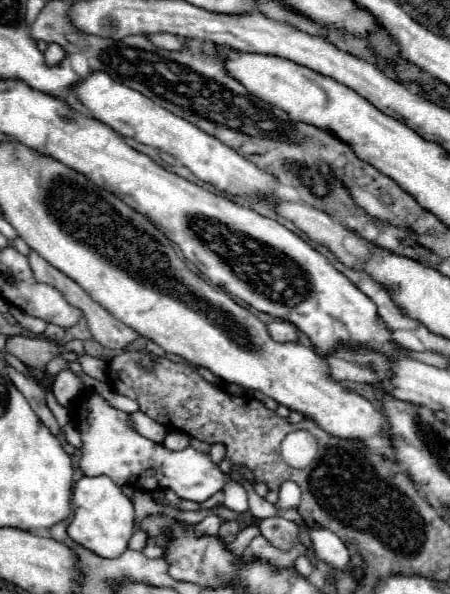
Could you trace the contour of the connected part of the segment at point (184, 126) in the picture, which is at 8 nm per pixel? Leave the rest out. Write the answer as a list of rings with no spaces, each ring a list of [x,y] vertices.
[[[94,71],[86,77],[82,77],[74,87],[72,93],[76,99],[90,111],[90,115],[108,127],[112,127],[122,137],[132,137],[138,143],[158,147],[166,153],[170,153],[174,159],[178,159],[182,165],[186,165],[198,179],[212,183],[220,191],[230,191],[244,197],[260,197],[262,189],[276,187],[276,179],[270,179],[264,171],[258,171],[258,167],[250,161],[246,161],[242,155],[238,155],[234,149],[226,147],[222,141],[214,139],[212,135],[206,135],[198,127],[194,127],[190,121],[176,117],[174,113],[166,111],[146,95],[114,81],[104,71]]]

